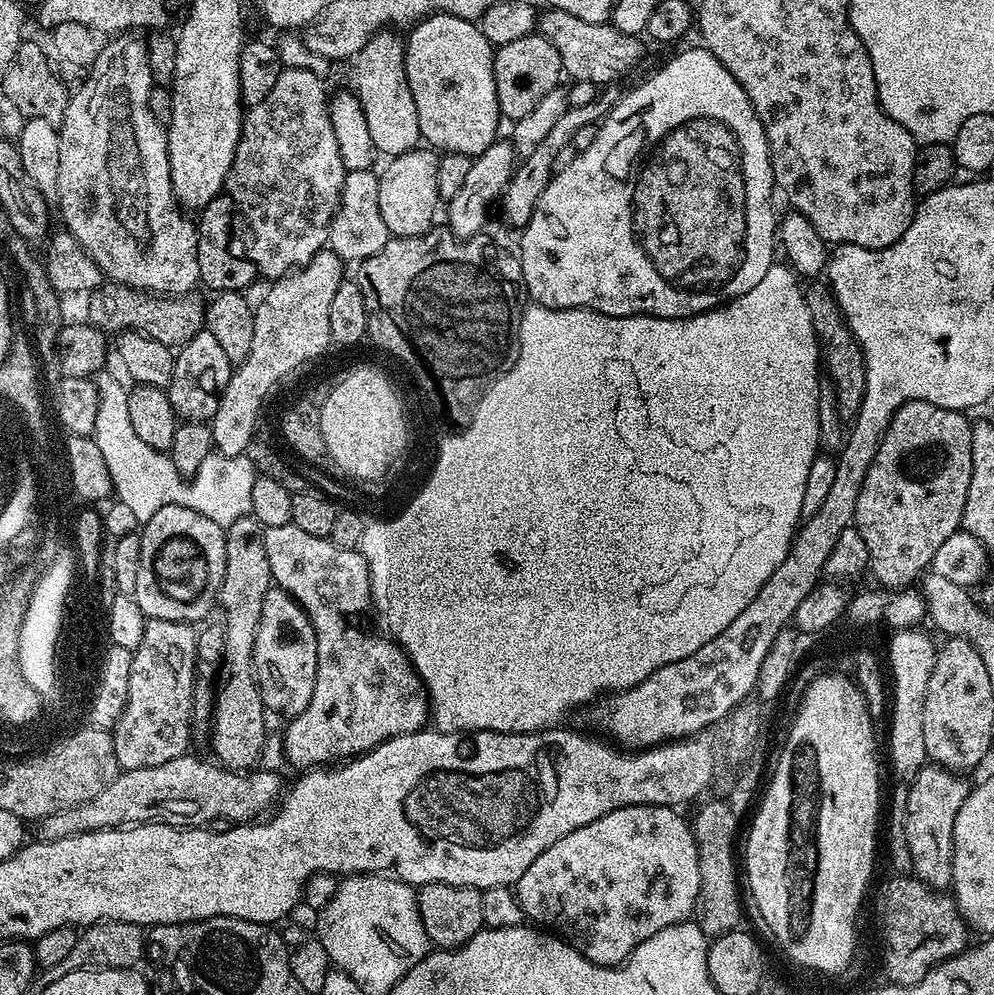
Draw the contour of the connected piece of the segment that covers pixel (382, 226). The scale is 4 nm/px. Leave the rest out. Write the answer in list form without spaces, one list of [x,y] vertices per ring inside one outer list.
[[[358,169],[349,171],[344,177],[340,191],[340,205],[328,227],[328,244],[345,262],[359,262],[378,254],[390,238],[386,222],[382,222],[382,210],[378,210],[378,186],[380,177],[375,171]]]

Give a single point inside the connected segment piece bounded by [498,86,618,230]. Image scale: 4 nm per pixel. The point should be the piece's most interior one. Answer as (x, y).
(517, 203)

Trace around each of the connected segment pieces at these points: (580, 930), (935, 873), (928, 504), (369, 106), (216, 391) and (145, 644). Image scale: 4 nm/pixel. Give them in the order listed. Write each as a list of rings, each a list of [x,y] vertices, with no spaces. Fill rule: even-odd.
[[[635,804],[614,810],[586,826],[578,826],[578,830],[570,830],[570,834],[566,834],[566,838],[558,838],[558,842],[554,842],[554,846],[550,846],[550,850],[542,850],[542,854],[538,854],[538,858],[534,858],[534,862],[530,862],[530,870],[526,870],[526,874],[522,874],[522,878],[514,886],[525,917],[533,925],[551,930],[572,948],[577,948],[587,960],[601,968],[614,968],[616,965],[624,963],[635,948],[642,946],[642,942],[646,942],[646,938],[654,938],[654,934],[658,934],[658,930],[666,930],[666,926],[685,923],[695,913],[696,903],[700,901],[702,874],[700,873],[698,846],[693,825],[689,821],[687,824],[676,812],[679,811],[675,807],[666,804]]]
[[[925,766],[907,785],[906,842],[910,846],[912,872],[929,888],[944,890],[952,882],[952,851],[954,850],[954,818],[962,810],[970,791],[963,775],[939,766]]]
[[[911,400],[896,411],[890,426],[880,439],[874,462],[858,494],[854,527],[860,532],[869,551],[870,574],[884,590],[904,590],[912,579],[931,565],[934,553],[950,534],[961,531],[966,510],[966,493],[970,490],[970,438],[972,424],[964,412],[946,410],[930,402]]]
[[[381,30],[375,32],[362,46],[362,50],[354,57],[356,64],[356,85],[354,91],[361,100],[362,110],[366,114],[367,129],[370,130],[377,153],[391,158],[410,152],[421,143],[418,126],[418,110],[414,106],[414,94],[410,94],[410,86],[406,78],[406,62],[404,61],[405,37],[395,36],[395,31]]]
[[[201,330],[197,336],[175,353],[172,361],[172,380],[166,389],[172,409],[181,421],[211,421],[212,415],[220,405],[220,393],[226,390],[230,382],[234,365],[226,358],[222,345],[214,339],[214,334]]]
[[[148,618],[145,622],[142,642],[139,642],[136,649],[134,649],[132,661],[130,662],[130,694],[126,694],[126,706],[122,710],[115,728],[111,729],[114,754],[118,758],[118,762],[123,770],[142,770],[146,766],[162,766],[162,762],[170,762],[189,751],[188,738],[192,734],[192,728],[188,723],[193,723],[194,720],[192,697],[194,695],[194,687],[198,682],[198,677],[196,677],[196,632],[192,628],[195,627],[191,623],[179,620],[153,620]]]

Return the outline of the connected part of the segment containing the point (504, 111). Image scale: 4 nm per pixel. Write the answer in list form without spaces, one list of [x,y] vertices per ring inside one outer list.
[[[539,34],[499,45],[492,58],[492,69],[500,114],[508,122],[526,118],[526,114],[530,114],[534,106],[538,106],[538,102],[550,94],[550,90],[561,87],[560,79],[566,76],[558,50],[554,50],[554,46],[550,46],[550,42]]]

